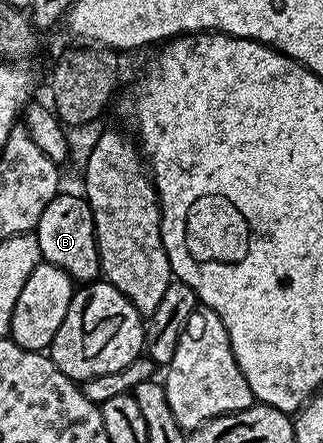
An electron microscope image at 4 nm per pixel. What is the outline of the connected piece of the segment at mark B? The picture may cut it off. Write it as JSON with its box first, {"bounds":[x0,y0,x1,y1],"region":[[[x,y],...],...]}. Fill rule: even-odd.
{"bounds":[34,193,101,284],"region":[[[57,193],[50,201],[50,205],[46,205],[46,209],[42,209],[42,217],[38,217],[38,225],[34,234],[38,241],[41,260],[50,265],[58,265],[77,284],[95,283],[101,278],[101,273],[98,245],[96,244],[96,234],[94,233],[94,213],[90,213],[90,205],[83,194],[64,194]]]}

